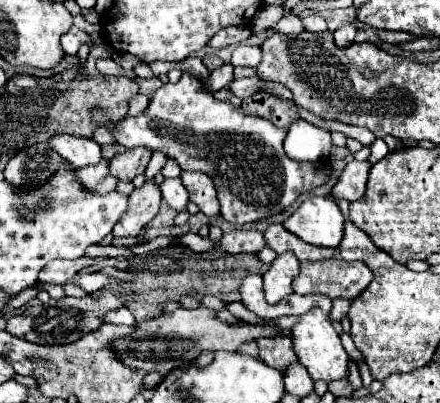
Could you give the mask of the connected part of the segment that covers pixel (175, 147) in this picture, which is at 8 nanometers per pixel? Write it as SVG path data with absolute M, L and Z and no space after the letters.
M184 73L178 83L162 85L150 99L148 109L138 117L126 117L106 127L114 131L116 141L126 149L146 147L150 151L162 151L182 171L206 173L216 185L222 205L220 213L232 225L278 215L302 193L330 179L328 161L298 163L286 155L282 147L286 129L276 127L264 117L246 115L242 107L234 107L230 101L214 99L204 83L190 73Z

